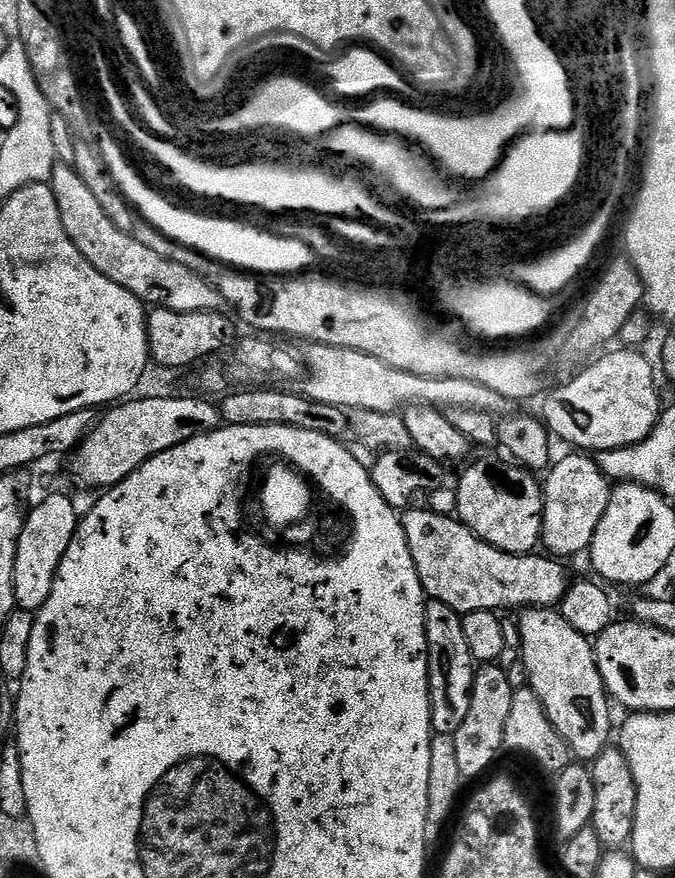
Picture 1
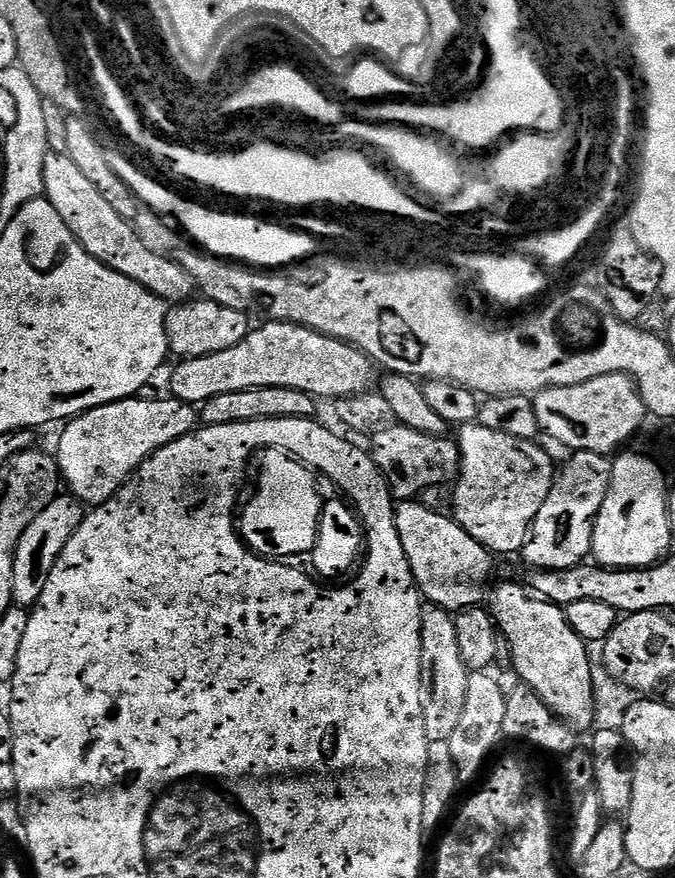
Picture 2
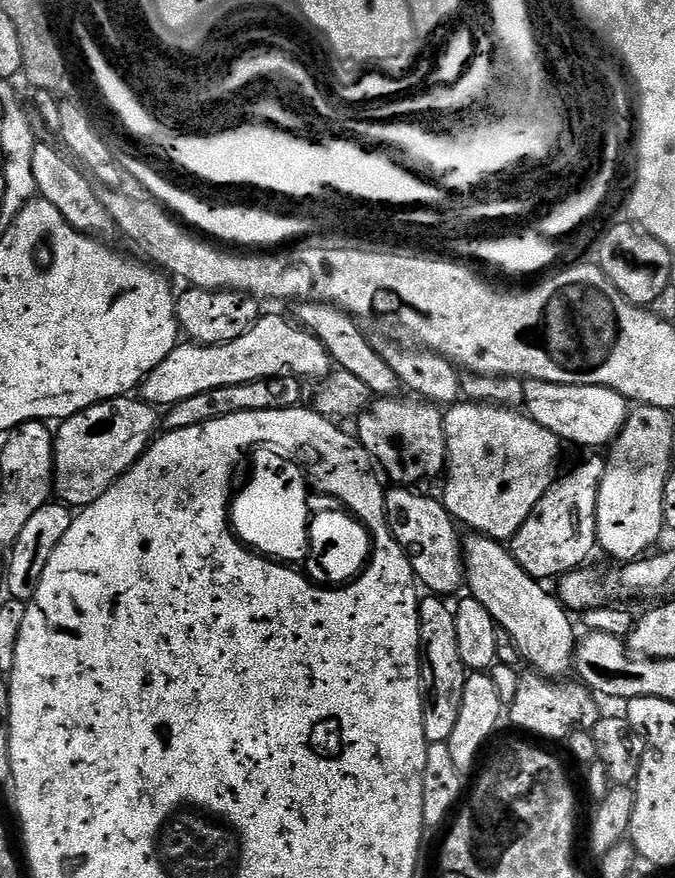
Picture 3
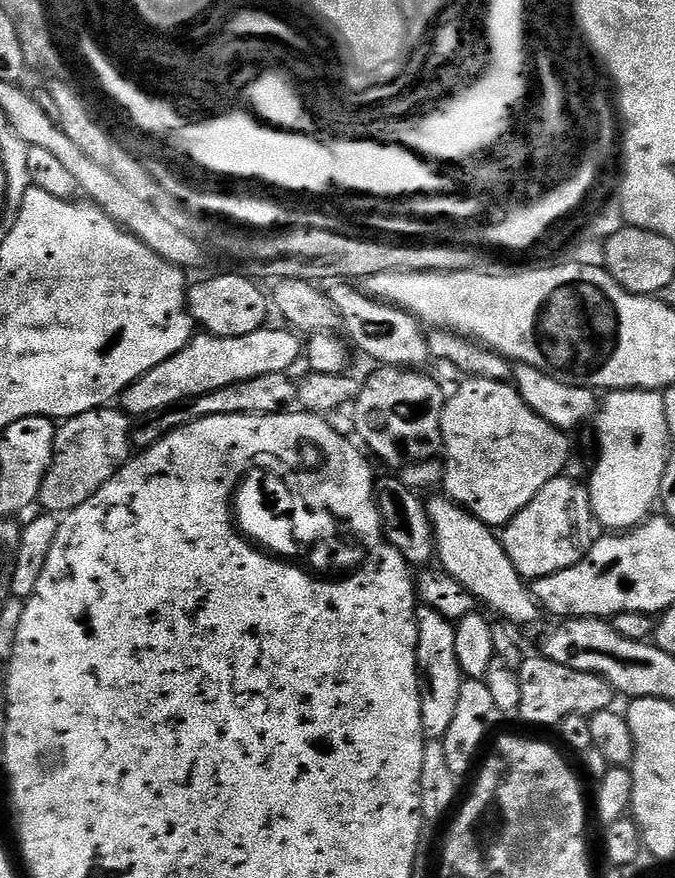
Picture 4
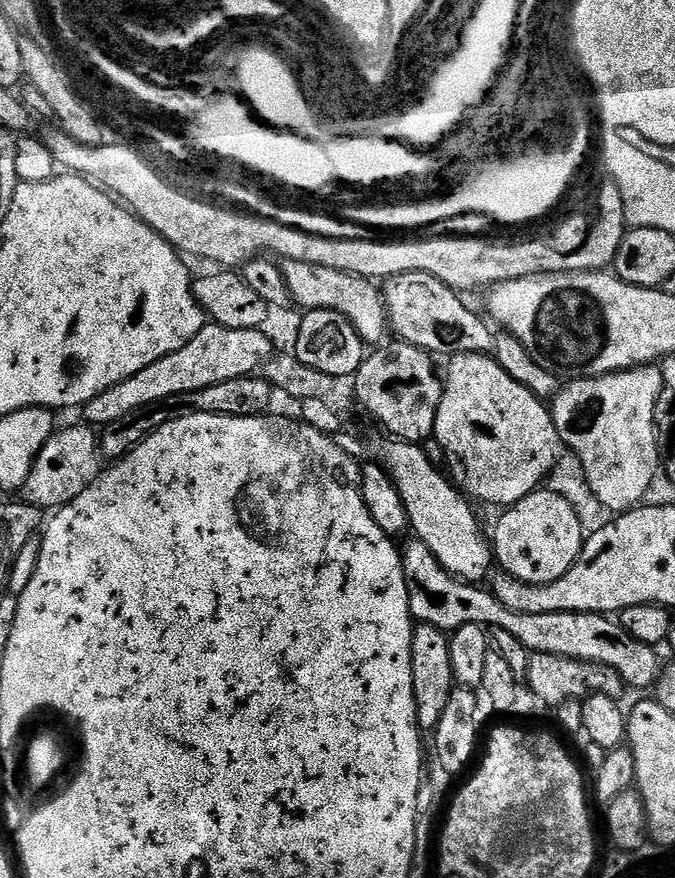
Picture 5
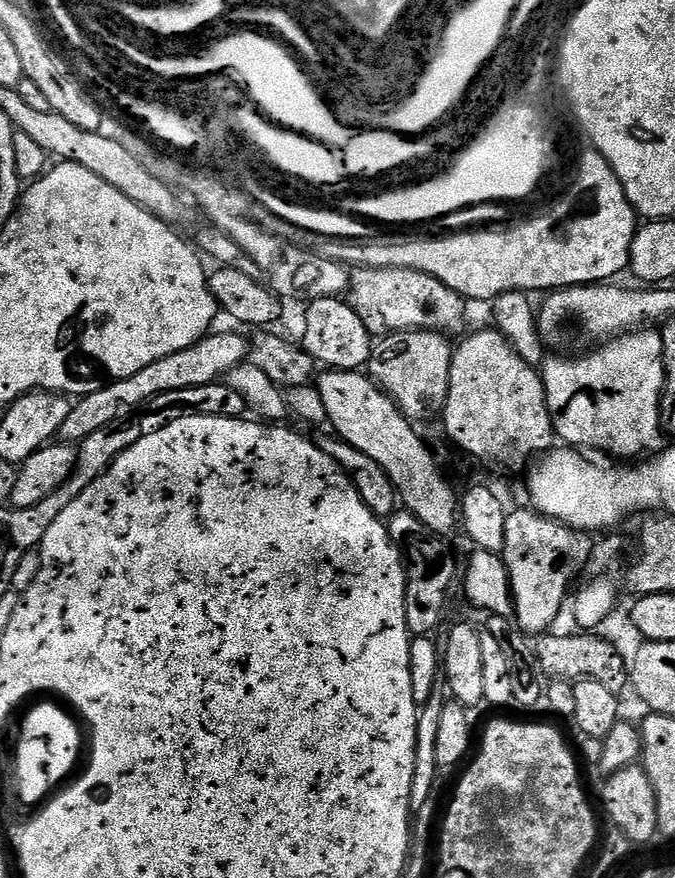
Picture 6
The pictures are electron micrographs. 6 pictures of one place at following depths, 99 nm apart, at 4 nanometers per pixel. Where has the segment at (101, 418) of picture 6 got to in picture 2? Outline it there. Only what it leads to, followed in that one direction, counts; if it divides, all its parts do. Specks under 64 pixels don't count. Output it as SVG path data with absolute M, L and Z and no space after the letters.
M273 320L261 325L261 328L253 327L248 336L242 338L238 346L230 346L230 350L180 360L172 372L171 395L185 404L199 406L214 398L214 394L254 390L254 386L286 386L317 398L353 396L355 392L366 392L373 387L373 361L359 348L332 336L323 336L312 328L303 328L301 324L283 324Z

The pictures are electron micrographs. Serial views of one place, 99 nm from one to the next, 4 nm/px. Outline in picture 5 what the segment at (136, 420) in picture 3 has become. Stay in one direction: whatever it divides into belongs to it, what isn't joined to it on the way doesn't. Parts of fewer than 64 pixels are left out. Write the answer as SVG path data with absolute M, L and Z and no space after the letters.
M84 422L79 423L73 428L61 427L53 432L46 446L42 446L34 462L34 470L30 470L30 478L26 478L26 486L22 489L23 503L33 504L41 510L49 510L48 508L59 510L70 502L74 502L78 494L85 492L100 477L102 471L101 437L95 427Z

